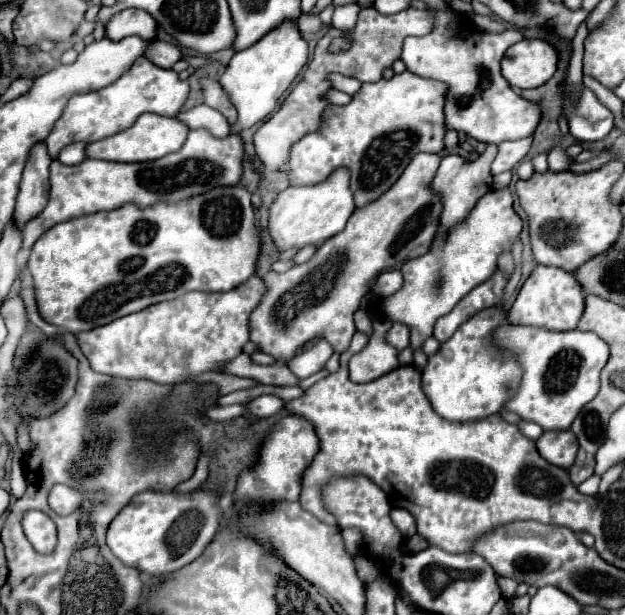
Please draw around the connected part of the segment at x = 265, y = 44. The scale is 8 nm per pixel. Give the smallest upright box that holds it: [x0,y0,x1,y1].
[220,22,308,134]

